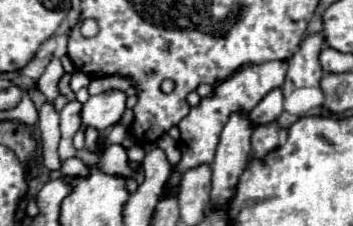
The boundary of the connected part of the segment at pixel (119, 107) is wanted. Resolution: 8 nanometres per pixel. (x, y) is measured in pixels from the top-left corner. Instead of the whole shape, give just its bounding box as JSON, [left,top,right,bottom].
[81,90,127,132]

